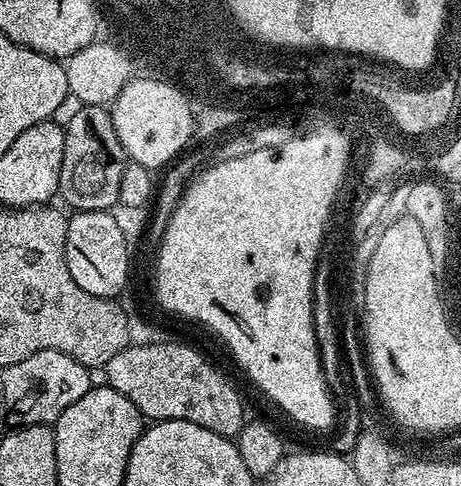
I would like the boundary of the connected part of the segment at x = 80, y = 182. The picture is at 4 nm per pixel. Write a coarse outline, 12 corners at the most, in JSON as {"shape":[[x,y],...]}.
{"shape":[[84,104],[63,130],[59,199],[120,204],[126,157],[111,111]]}

